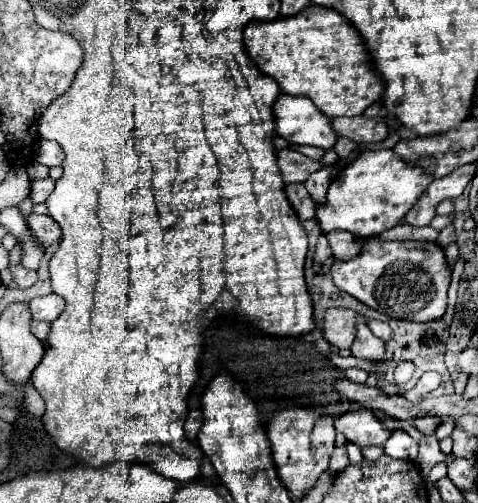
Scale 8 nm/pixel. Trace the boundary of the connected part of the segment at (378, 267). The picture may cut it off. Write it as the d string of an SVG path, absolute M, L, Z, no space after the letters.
M369 237L353 259L333 261L331 275L341 291L391 319L429 323L441 319L447 311L451 267L443 247L431 241L381 241Z

